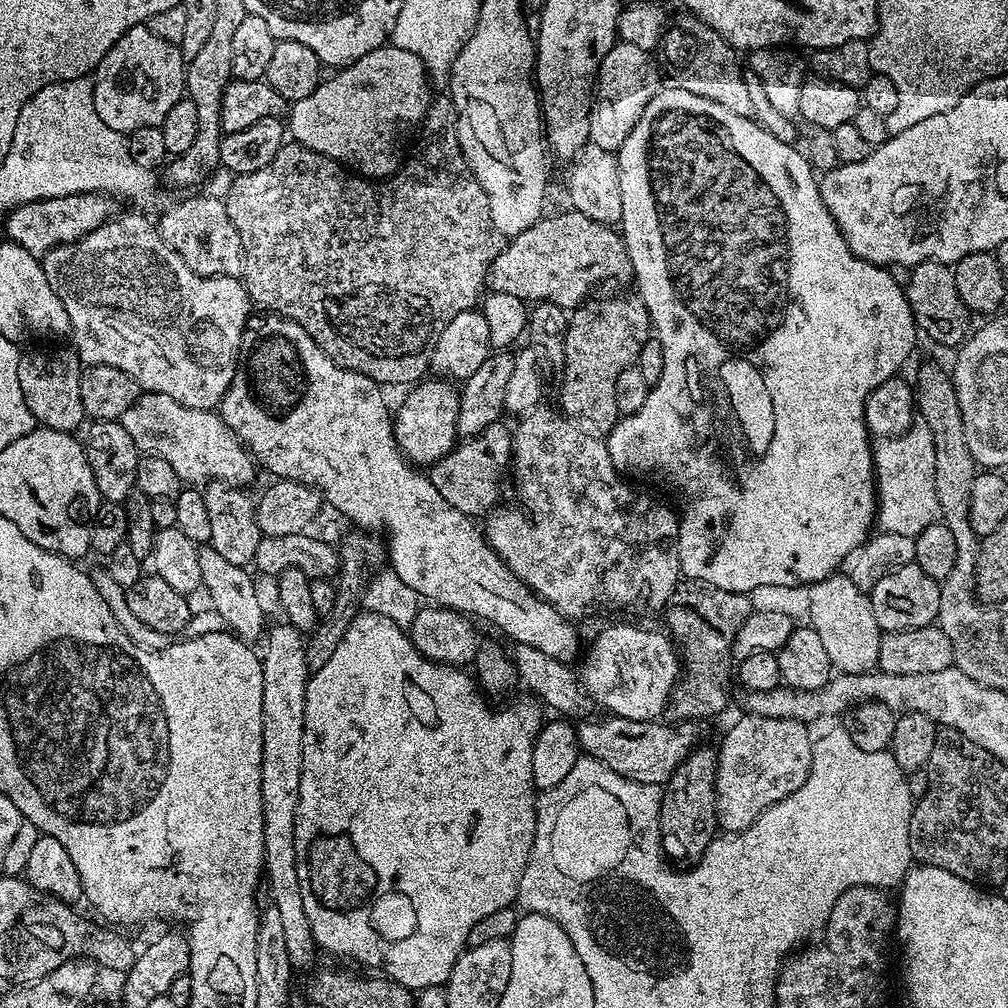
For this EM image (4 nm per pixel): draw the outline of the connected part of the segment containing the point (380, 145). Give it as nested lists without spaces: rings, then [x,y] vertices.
[[[391,46],[376,48],[370,54],[366,54],[362,58],[358,58],[353,64],[341,67],[337,76],[321,79],[320,84],[314,90],[314,94],[306,94],[306,98],[295,101],[291,105],[290,111],[286,116],[286,128],[290,133],[291,139],[297,144],[306,146],[310,150],[314,150],[318,154],[330,157],[335,160],[337,164],[343,164],[345,168],[365,177],[371,178],[377,182],[383,181],[385,178],[391,177],[393,173],[401,167],[402,155],[400,156],[400,135],[403,134],[407,128],[412,128],[421,123],[424,117],[428,115],[428,105],[430,98],[428,96],[428,88],[430,89],[430,77],[428,71],[424,68],[422,58],[418,58],[418,54],[410,54],[410,50],[398,50]]]

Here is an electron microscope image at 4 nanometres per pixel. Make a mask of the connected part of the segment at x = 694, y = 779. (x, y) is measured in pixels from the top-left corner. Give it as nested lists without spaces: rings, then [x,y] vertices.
[[[701,746],[695,748],[688,755],[688,757],[676,767],[672,777],[668,779],[668,783],[663,785],[662,795],[660,797],[660,835],[662,837],[662,844],[665,849],[673,848],[680,856],[685,856],[686,859],[692,860],[688,862],[698,862],[704,856],[704,852],[712,845],[712,841],[717,839],[718,825],[716,822],[716,757],[718,755],[715,747],[708,748],[709,746]]]

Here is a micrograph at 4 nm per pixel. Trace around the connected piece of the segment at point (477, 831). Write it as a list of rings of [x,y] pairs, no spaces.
[[[367,610],[361,611],[352,621],[342,638],[338,642],[338,650],[330,654],[326,666],[322,670],[312,672],[308,677],[306,686],[306,714],[304,715],[304,733],[302,734],[302,782],[298,790],[298,806],[296,807],[296,821],[294,822],[294,850],[296,851],[296,861],[298,862],[298,882],[302,890],[302,906],[306,906],[306,918],[310,920],[310,930],[314,934],[317,945],[328,952],[333,952],[336,956],[345,956],[348,960],[357,960],[360,964],[365,964],[368,968],[384,968],[383,975],[387,979],[398,982],[402,986],[413,990],[423,990],[425,988],[439,988],[447,985],[448,975],[451,974],[455,962],[464,952],[470,930],[482,918],[494,914],[494,910],[502,910],[509,907],[515,901],[516,887],[524,873],[524,867],[528,861],[528,855],[534,842],[536,833],[536,801],[538,799],[538,789],[532,782],[532,759],[534,758],[534,742],[542,727],[540,712],[532,704],[512,704],[509,708],[488,708],[489,701],[485,693],[478,687],[477,681],[471,675],[468,676],[463,667],[451,664],[436,664],[432,660],[426,659],[418,649],[412,645],[412,637],[401,625],[395,624],[390,618],[380,616],[376,612]]]

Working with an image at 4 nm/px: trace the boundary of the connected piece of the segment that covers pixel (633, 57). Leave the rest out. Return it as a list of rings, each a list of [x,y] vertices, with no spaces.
[[[623,42],[616,43],[610,54],[602,58],[600,72],[596,76],[588,135],[589,141],[602,146],[602,150],[619,153],[622,142],[626,142],[638,118],[642,118],[642,110],[646,110],[650,98],[661,87],[662,72],[657,61],[655,64],[652,59],[646,50],[638,50],[638,46]]]

